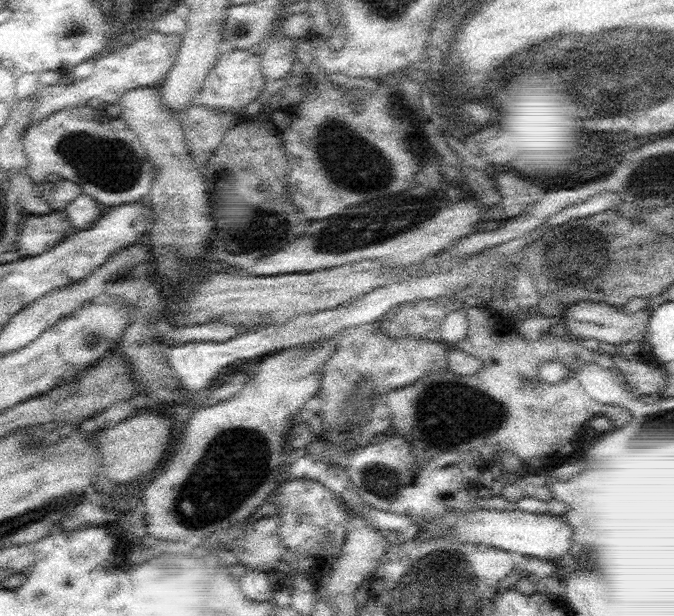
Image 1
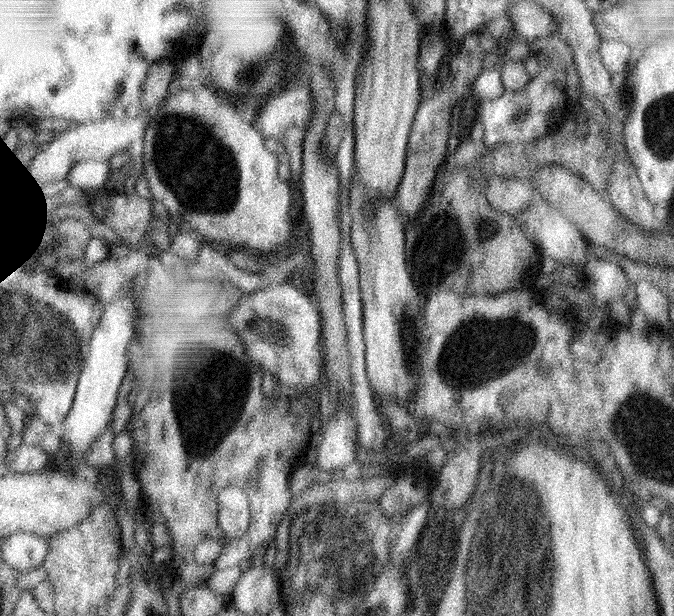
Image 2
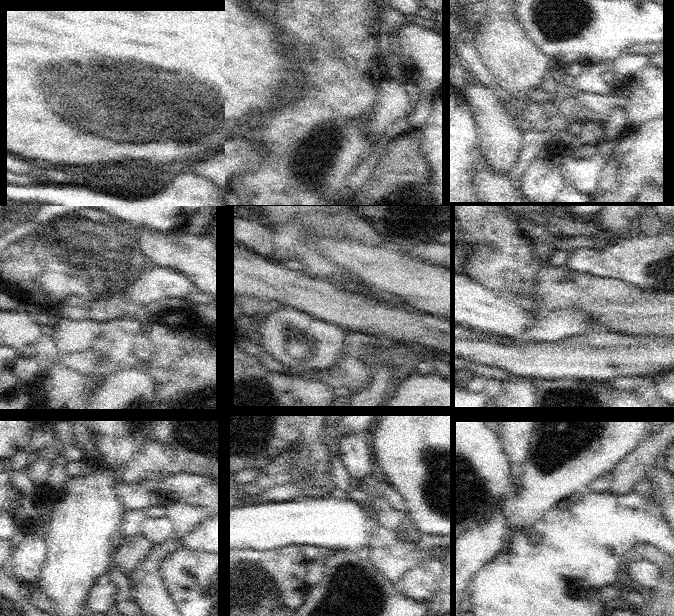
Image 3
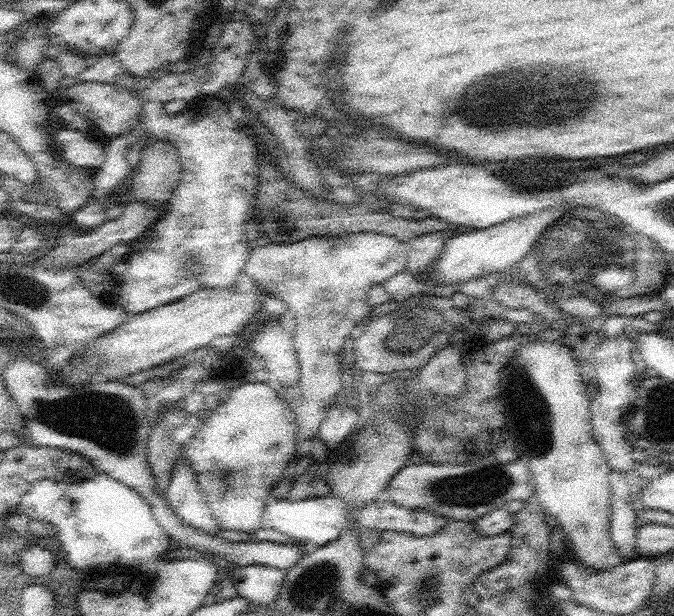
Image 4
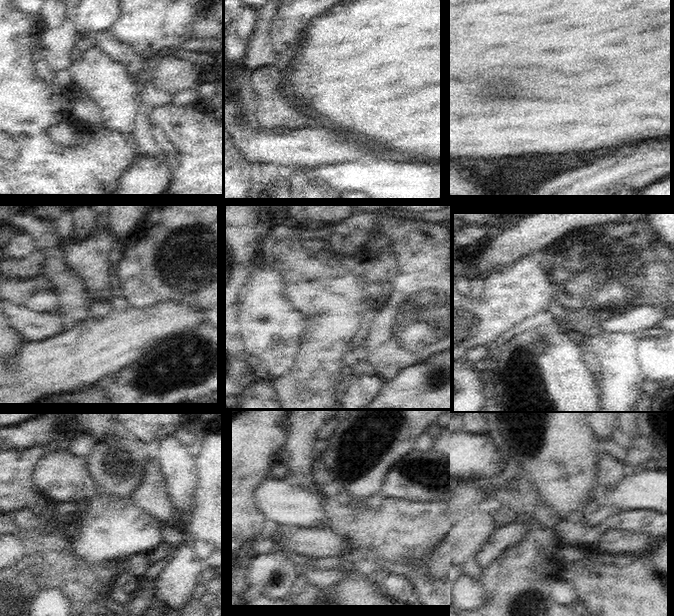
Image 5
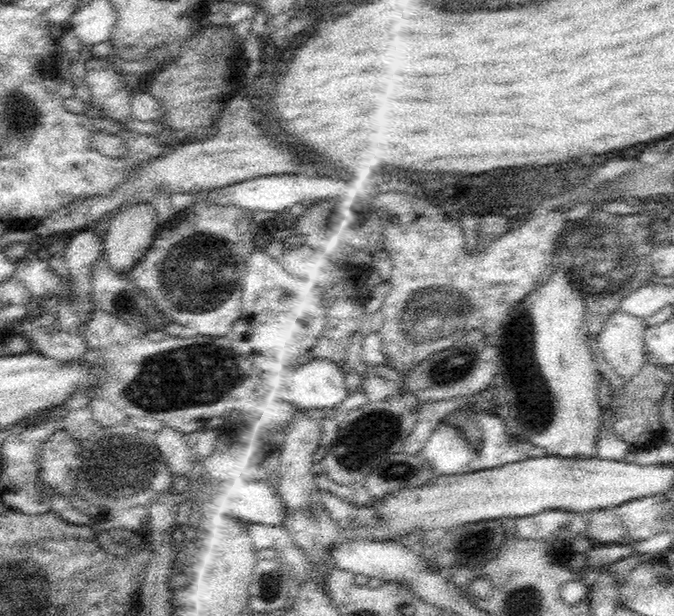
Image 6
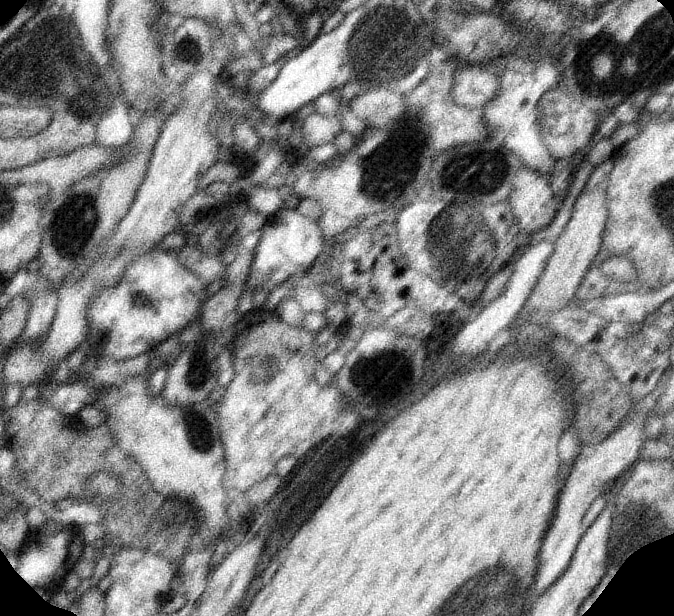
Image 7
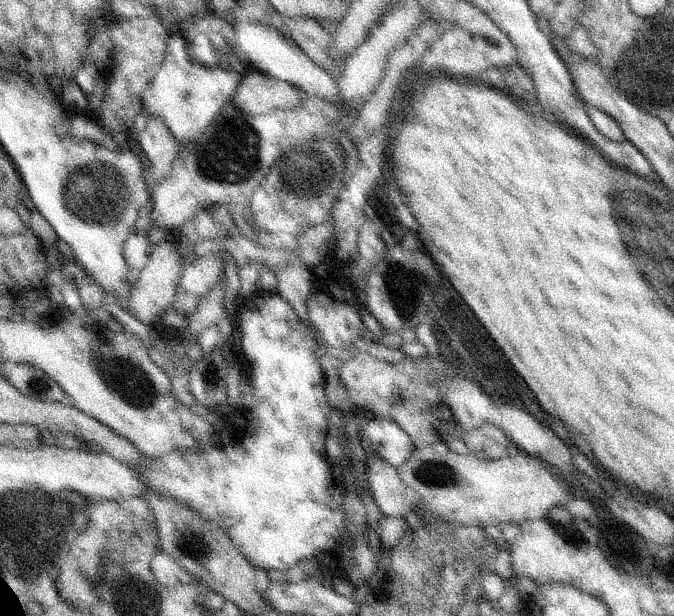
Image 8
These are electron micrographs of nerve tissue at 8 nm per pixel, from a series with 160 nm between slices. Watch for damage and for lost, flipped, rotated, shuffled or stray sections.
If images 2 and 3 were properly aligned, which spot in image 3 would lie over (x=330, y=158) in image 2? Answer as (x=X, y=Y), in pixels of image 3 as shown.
(x=486, y=342)

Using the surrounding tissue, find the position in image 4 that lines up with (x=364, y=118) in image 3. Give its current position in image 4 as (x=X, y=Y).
(x=301, y=119)

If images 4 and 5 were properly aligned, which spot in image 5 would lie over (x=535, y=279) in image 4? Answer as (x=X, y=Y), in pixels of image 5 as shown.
(x=539, y=288)

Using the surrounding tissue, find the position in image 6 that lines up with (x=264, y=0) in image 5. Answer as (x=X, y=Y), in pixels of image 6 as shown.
(x=272, y=12)

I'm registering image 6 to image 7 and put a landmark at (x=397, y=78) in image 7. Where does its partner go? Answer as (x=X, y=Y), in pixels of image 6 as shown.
(x=131, y=436)

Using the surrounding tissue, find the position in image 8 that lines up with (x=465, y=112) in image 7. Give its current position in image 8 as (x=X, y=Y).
(x=181, y=134)

